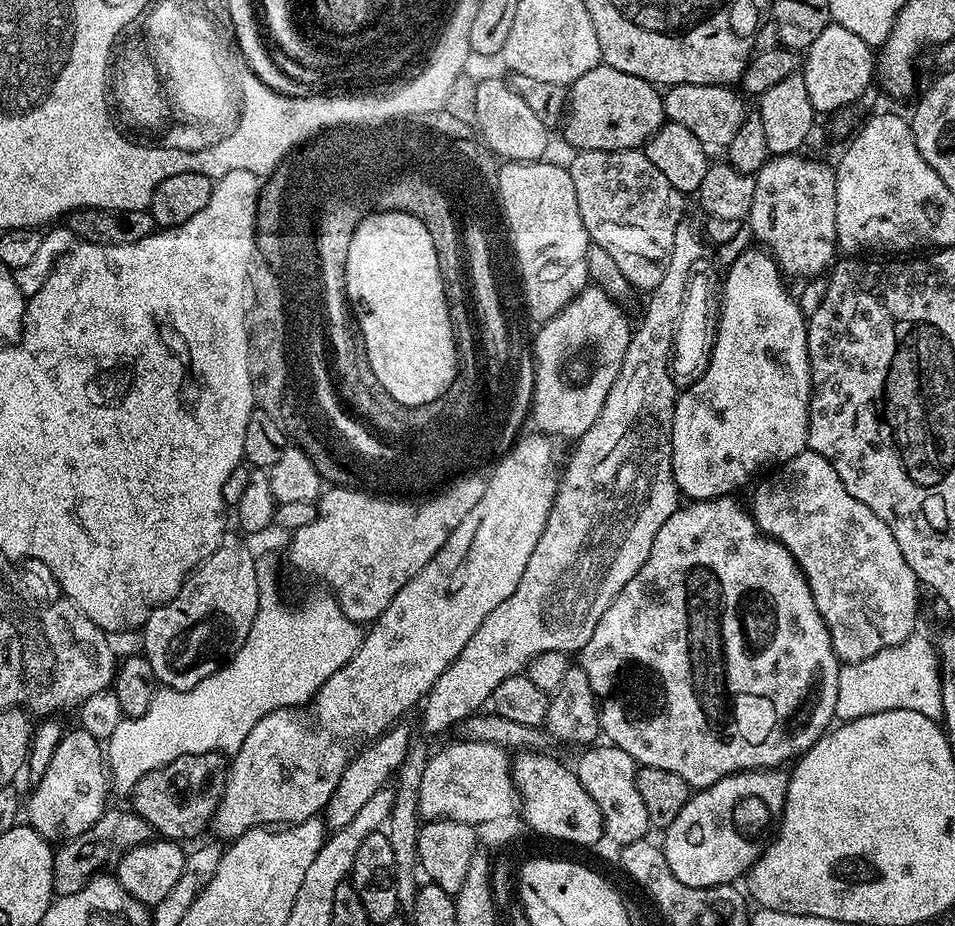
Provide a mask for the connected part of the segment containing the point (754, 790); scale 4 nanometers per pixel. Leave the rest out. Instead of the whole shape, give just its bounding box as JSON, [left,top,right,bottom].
[662,768,789,888]

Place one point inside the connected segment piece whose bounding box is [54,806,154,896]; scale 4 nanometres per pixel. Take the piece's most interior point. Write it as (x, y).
(77, 860)

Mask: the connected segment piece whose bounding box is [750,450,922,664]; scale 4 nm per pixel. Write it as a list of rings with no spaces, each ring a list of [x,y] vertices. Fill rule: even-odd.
[[[811,450],[802,451],[794,458],[790,458],[790,462],[779,465],[769,476],[772,476],[769,480],[761,479],[759,481],[761,484],[752,492],[752,504],[750,503],[752,517],[764,535],[776,540],[782,546],[786,546],[786,550],[790,550],[790,554],[796,559],[796,564],[808,580],[812,597],[818,606],[818,612],[822,614],[822,618],[830,630],[836,657],[844,664],[857,664],[859,660],[876,656],[882,650],[897,648],[903,640],[907,640],[909,636],[913,635],[917,631],[916,615],[920,612],[922,585],[917,580],[914,570],[910,570],[906,558],[902,558],[902,550],[898,550],[898,542],[894,542],[894,534],[890,534],[890,526],[886,526],[886,522],[882,522],[882,518],[878,518],[878,514],[874,514],[874,510],[870,510],[870,506],[858,502],[858,498],[854,498],[854,494],[850,494],[850,490],[846,490],[846,486],[842,486],[842,478],[838,478],[838,470],[834,470],[834,466],[830,462],[826,462],[826,458],[822,458],[822,454]]]

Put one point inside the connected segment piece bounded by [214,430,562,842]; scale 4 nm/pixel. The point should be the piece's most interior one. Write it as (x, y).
(287, 770)

